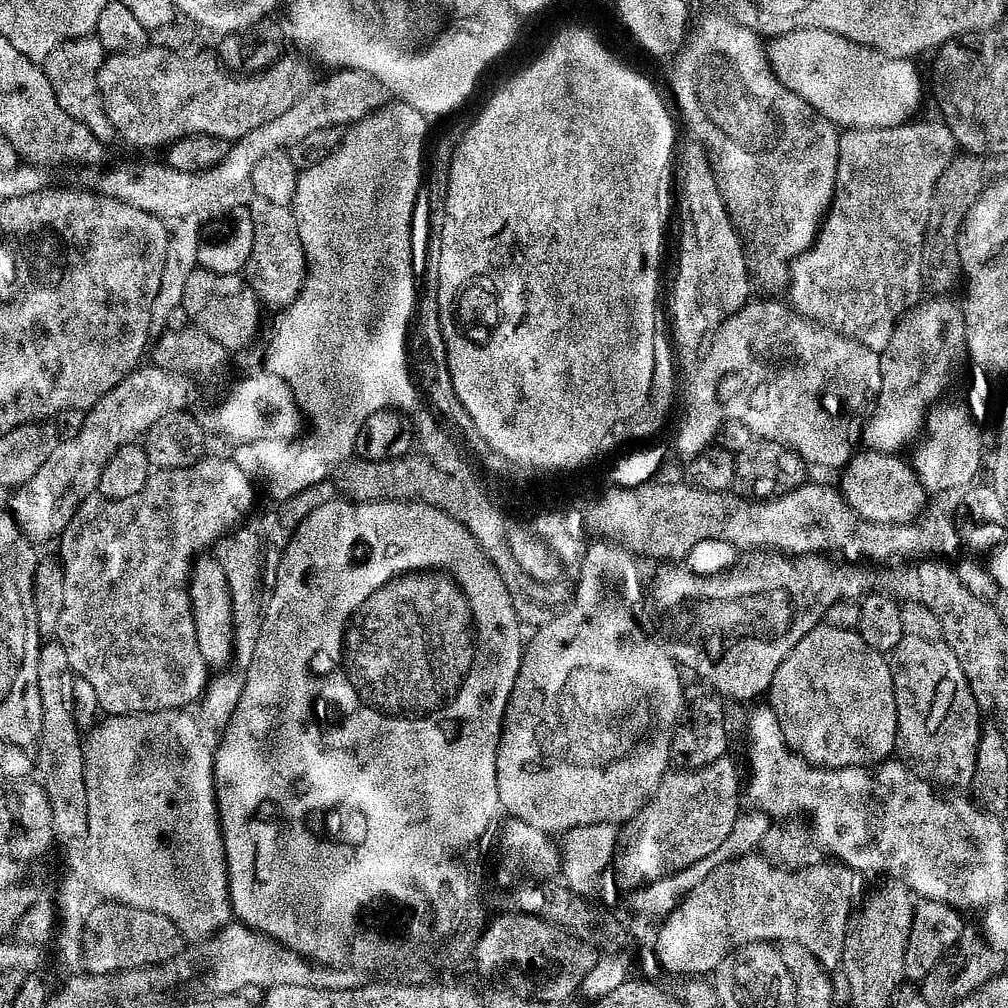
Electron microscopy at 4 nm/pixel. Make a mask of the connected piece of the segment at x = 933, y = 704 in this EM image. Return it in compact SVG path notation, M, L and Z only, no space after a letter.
M905 636L903 642L890 653L894 694L898 706L898 734L896 752L904 764L920 780L940 790L968 790L976 773L976 754L982 731L980 704L977 693L968 683L966 674L954 658L954 650L939 640Z

